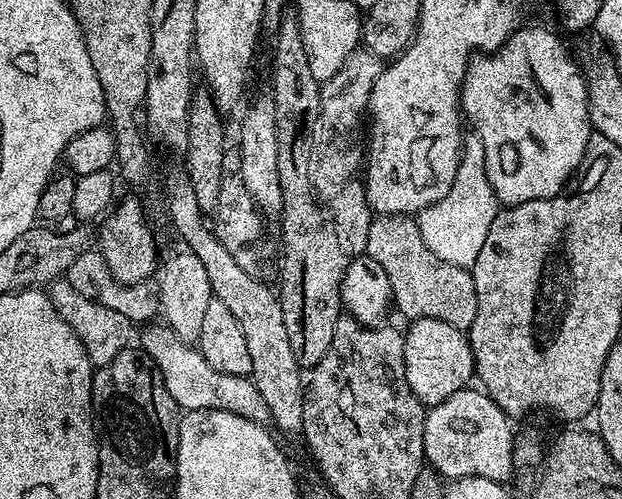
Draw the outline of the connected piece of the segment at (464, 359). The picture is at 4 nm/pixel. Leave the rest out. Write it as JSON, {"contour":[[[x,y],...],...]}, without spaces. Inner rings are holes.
{"contour":[[[420,318],[419,320],[413,321],[409,325],[410,329],[405,329],[404,335],[406,337],[406,345],[404,346],[404,366],[406,367],[406,371],[404,373],[406,381],[408,382],[408,386],[412,390],[412,394],[416,397],[419,402],[421,402],[424,406],[433,406],[435,404],[439,404],[444,400],[444,398],[448,398],[455,392],[456,390],[460,390],[461,388],[467,387],[471,383],[472,377],[474,376],[474,359],[472,358],[472,350],[470,349],[470,343],[467,340],[467,337],[463,335],[461,331],[457,328],[453,328],[451,324],[448,322],[440,322],[436,318]]]}

